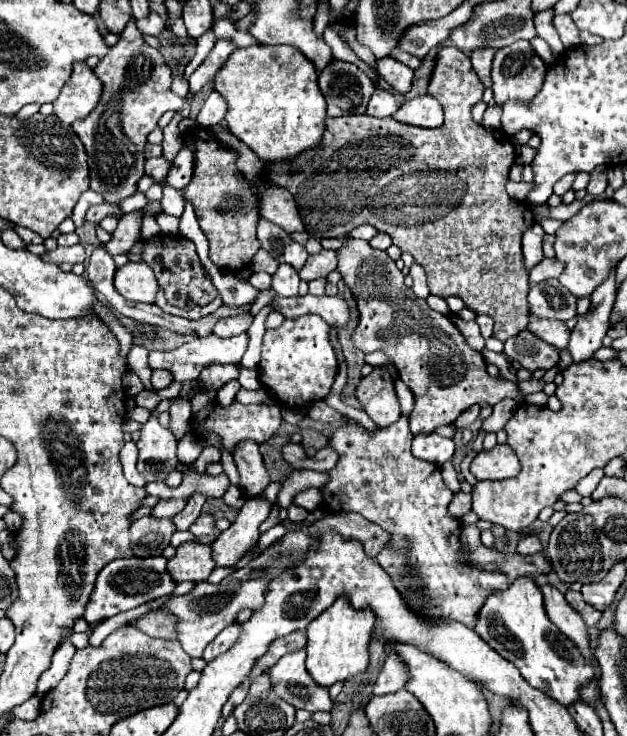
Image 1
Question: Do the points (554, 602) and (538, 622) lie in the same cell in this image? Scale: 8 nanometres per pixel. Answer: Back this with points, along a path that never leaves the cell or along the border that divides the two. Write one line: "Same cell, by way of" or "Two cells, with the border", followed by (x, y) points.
Two cells, with the border (539, 583), (547, 618), (557, 626), (558, 631), (561, 631), (571, 642), (574, 642), (574, 645), (578, 646), (582, 656)

